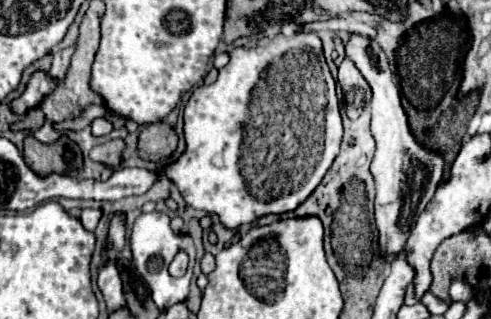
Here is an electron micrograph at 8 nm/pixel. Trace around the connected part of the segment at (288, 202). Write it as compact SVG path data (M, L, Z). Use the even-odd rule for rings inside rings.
M304 31L292 37L280 33L272 39L260 39L252 49L232 49L230 63L220 69L216 83L194 89L184 109L186 153L178 161L162 167L162 175L178 185L190 207L218 215L224 227L236 229L262 215L280 215L296 209L330 169L340 151L342 133L340 105L334 91L334 79L322 55L320 37ZM270 69L276 69L276 91L268 87L268 83L260 83L268 77Z

